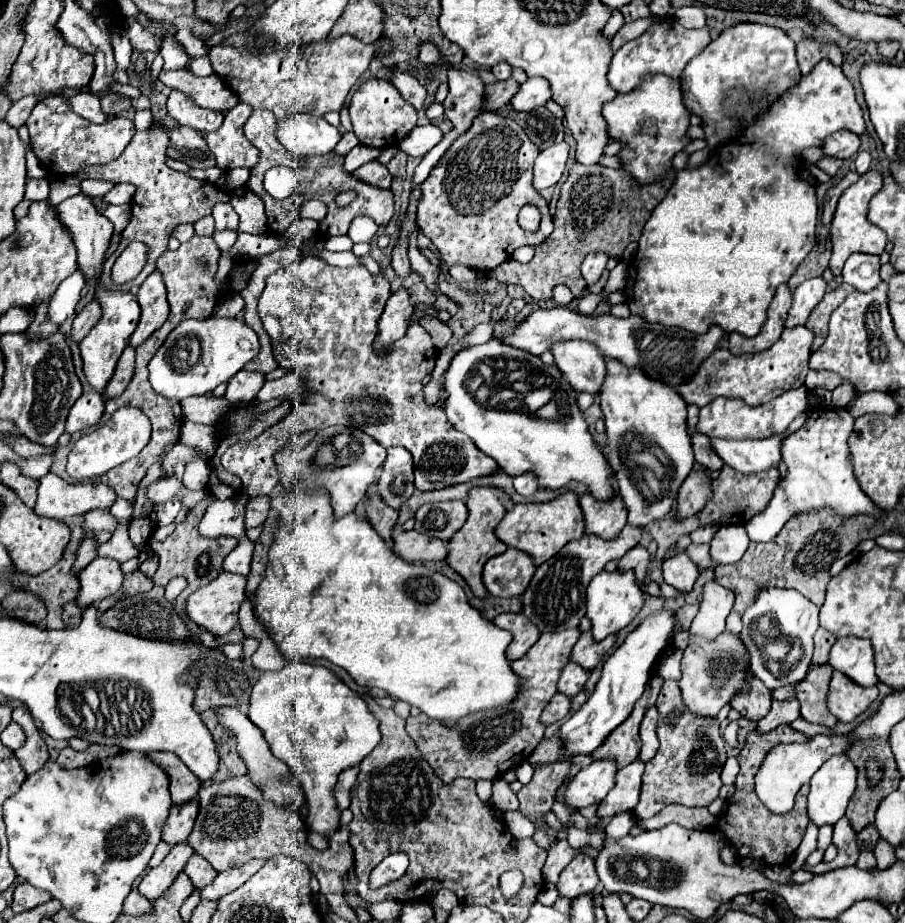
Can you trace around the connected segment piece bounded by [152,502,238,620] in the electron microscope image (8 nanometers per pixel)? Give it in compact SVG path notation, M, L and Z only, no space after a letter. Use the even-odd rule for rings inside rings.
M202 502L198 504L194 510L188 512L186 520L182 520L176 530L162 542L152 542L152 550L156 554L160 554L160 568L158 572L152 576L152 582L156 586L166 586L174 576L184 576L188 580L188 586L180 592L180 596L176 598L174 602L174 608L178 614L182 614L186 620L186 598L194 592L194 588L202 588L206 586L208 582L212 582L220 572L222 572L222 562L224 558L230 554L230 550L238 544L236 538L216 538L216 540L210 540L210 538L204 538L198 534L198 524L204 516L204 510L206 510L206 504L208 502Z

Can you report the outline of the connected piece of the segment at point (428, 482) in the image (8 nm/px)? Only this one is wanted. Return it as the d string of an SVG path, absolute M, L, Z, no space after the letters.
M304 254L298 262L280 268L266 280L266 286L258 302L258 313L264 322L266 332L270 334L274 356L280 366L286 366L294 374L304 378L312 394L304 402L296 404L296 408L286 418L282 418L282 422L274 424L258 438L250 442L236 442L224 452L222 466L228 472L242 478L244 494L272 494L274 486L280 480L278 468L274 464L274 454L292 436L312 428L320 430L334 424L362 430L384 448L404 446L414 456L414 482L418 490L438 490L498 470L498 464L490 460L490 456L482 454L482 450L478 450L478 446L474 446L470 438L466 438L450 422L446 422L446 414L442 414L440 404L428 406L424 402L422 380L426 374L434 370L438 350L432 344L430 334L418 322L409 326L404 338L392 346L392 352L386 358L380 358L372 352L376 320L380 318L390 294L390 282L384 276L372 276L364 266L332 266L326 260L312 254Z

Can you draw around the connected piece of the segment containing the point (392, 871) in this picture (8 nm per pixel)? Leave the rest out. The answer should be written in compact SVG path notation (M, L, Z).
M394 852L388 858L384 858L372 872L372 886L382 886L386 882L398 880L406 874L408 868L408 856L404 852Z

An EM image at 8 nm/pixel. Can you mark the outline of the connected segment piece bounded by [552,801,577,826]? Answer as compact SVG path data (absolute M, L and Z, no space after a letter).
M556 801L553 804L552 812L564 826L568 826L570 818L577 813L577 810L568 808L565 804Z

